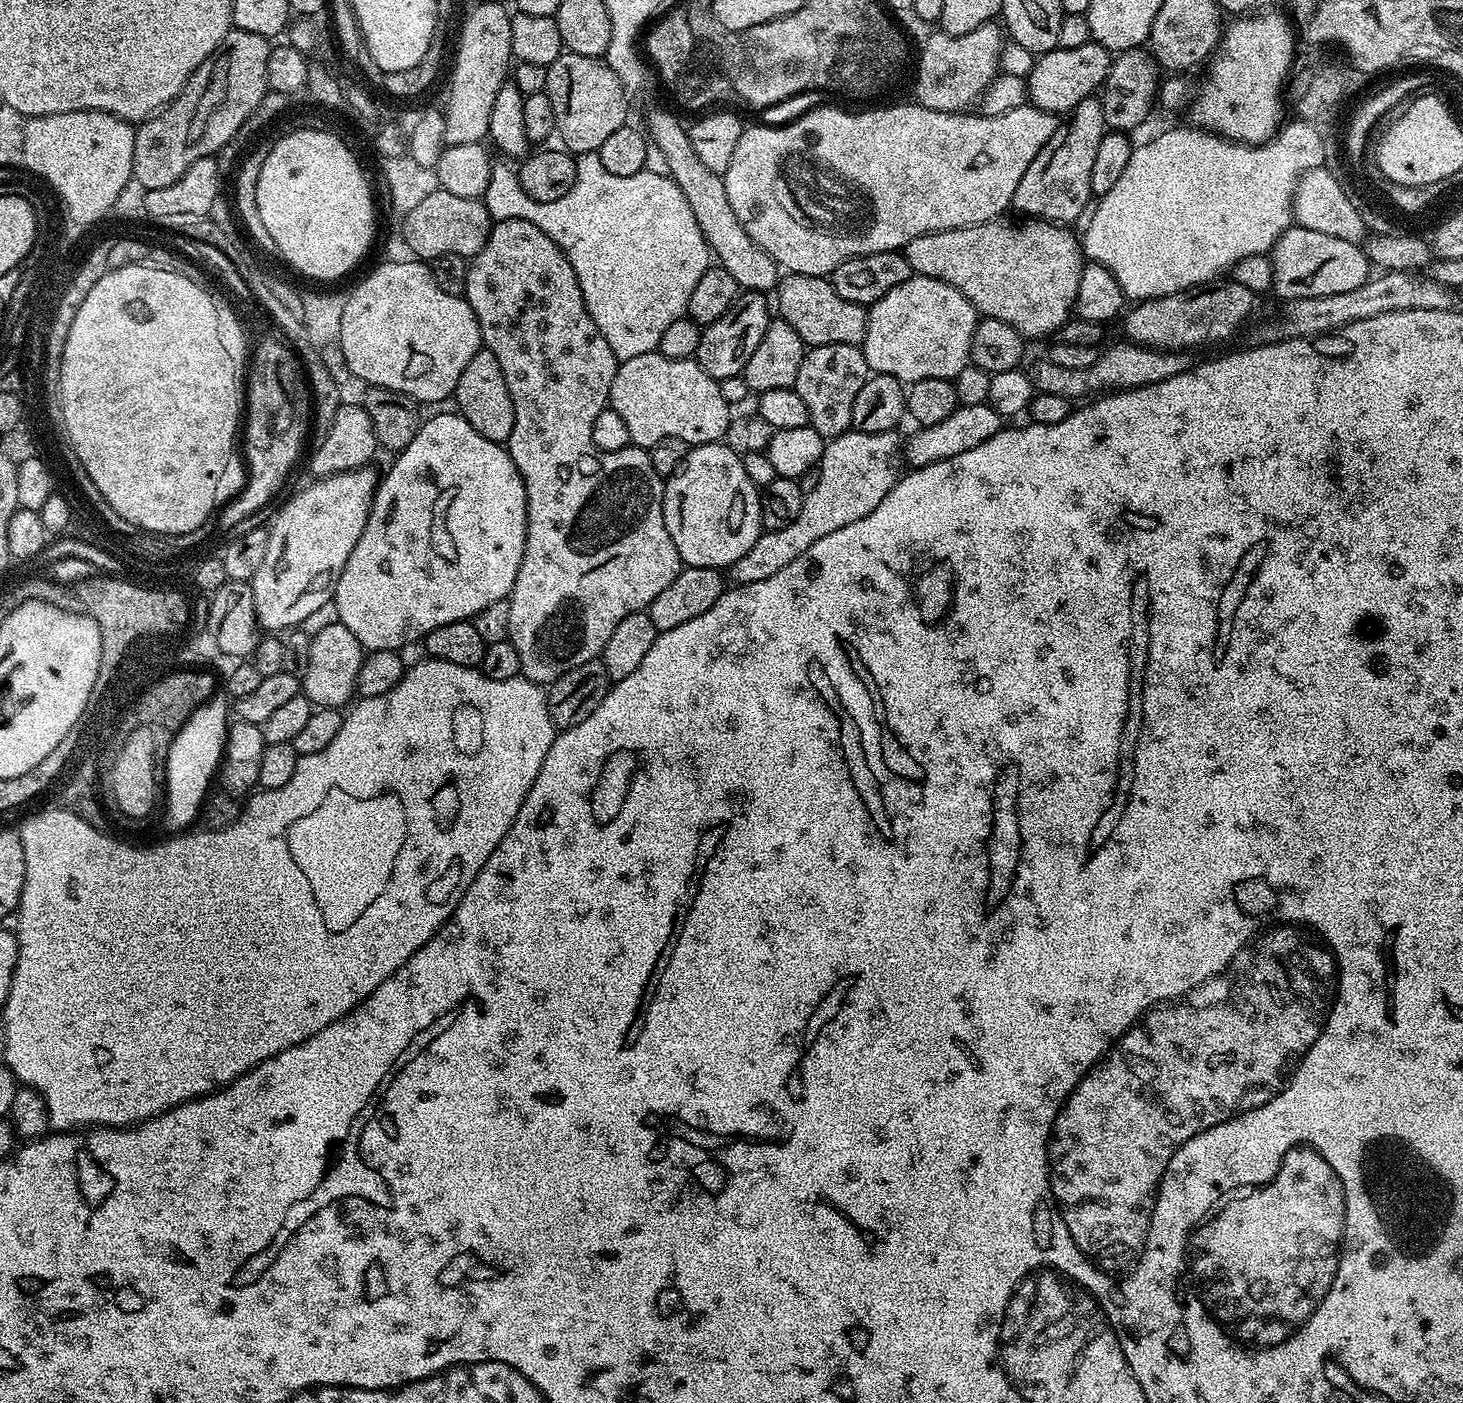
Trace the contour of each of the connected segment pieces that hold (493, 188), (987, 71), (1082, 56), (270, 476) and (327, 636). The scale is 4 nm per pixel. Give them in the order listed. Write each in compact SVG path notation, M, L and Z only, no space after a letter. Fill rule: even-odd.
M581 152L576 156L576 181L574 186L570 186L570 190L566 194L562 194L562 198L554 198L554 202L538 202L534 198L530 198L530 194L526 194L526 190L522 190L517 169L513 165L511 168L510 165L500 164L500 162L492 165L490 186L486 186L482 199L493 221L518 218L521 222L526 220L534 222L534 226L538 226L538 230L542 230L564 251L564 255L568 257L570 266L578 278L578 286L582 290L584 305L590 314L590 318L594 318L594 326L598 326L602 338L606 338L610 350L614 350L617 361L620 362L630 358L638 358L638 354L650 354L659 349L663 332L674 322L685 319L690 294L694 294L694 286L698 286L698 278L702 278L702 274L710 266L710 249L708 243L704 241L704 235L698 226L698 222L694 218L694 210L690 210L690 202L686 202L686 194L682 194L682 190L672 181L671 176L663 176L647 171L630 174L629 176L610 174L610 170L606 170L606 166L602 166L599 152Z
M989 22L978 26L978 30L972 30L970 34L952 36L943 30L932 30L928 41L920 48L920 61L916 64L916 96L915 99L930 110L939 112L968 112L979 101L984 91L992 85L998 73L1001 71L1000 51L1006 43L1005 33L1001 25Z
M1095 42L1083 44L1077 48L1058 46L1053 52L1037 55L1036 65L1032 67L1026 78L1031 107L1041 108L1043 112L1071 113L1073 108L1078 107L1095 93L1092 91L1096 87L1099 89L1107 81L1112 61L1113 57L1108 49Z
M283 339L280 340L264 340L261 342L260 345L255 348L254 351L251 353L252 356L252 365L248 368L248 388L246 384L246 391L243 393L242 396L242 444L244 440L244 450L242 449L242 464L243 467L247 469L247 480L244 483L243 488L232 500L228 501L228 503L220 508L218 512L218 519L220 518L220 524L224 528L236 528L239 529L241 525L240 523L243 520L248 520L251 518L252 515L255 514L259 508L264 508L267 506L268 503L272 500L272 495L275 494L276 491L279 490L280 487L283 486L284 483L288 480L288 475L292 472L292 467L296 464L296 459L300 456L300 451L304 448L304 439L307 441L310 436L310 389L308 387L308 382L306 379L306 373L302 367L302 361L297 355L295 351Z
M337 622L326 626L326 630L318 630L318 634L310 637L303 657L302 695L316 708L343 709L356 692L358 670L365 655L366 649L358 642L358 638L354 638L354 634L350 634L350 630L346 630L344 624Z

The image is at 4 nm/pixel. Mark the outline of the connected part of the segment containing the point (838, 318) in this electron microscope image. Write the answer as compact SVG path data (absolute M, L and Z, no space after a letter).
M797 272L781 275L774 289L774 308L779 319L794 326L794 330L798 330L805 345L863 345L868 321L865 305L846 302L846 298L842 298L842 294L834 290L831 279L822 276L807 276Z

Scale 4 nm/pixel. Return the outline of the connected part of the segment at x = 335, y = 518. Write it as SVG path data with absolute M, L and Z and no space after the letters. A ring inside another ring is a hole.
M365 466L333 476L313 479L313 484L296 492L280 508L268 528L266 554L262 566L251 578L253 610L261 629L272 634L295 629L318 606L333 599L336 579L350 558L350 550L358 546L366 526L368 512L376 493L378 472Z

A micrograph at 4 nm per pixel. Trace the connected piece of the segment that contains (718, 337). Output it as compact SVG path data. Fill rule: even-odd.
M741 291L736 297L736 301L718 318L718 322L707 325L700 333L698 350L694 357L697 364L706 374L710 374L717 382L741 375L750 362L750 354L758 347L758 342L762 342L762 334L766 334L769 324L774 319L770 311L770 300L763 292Z

